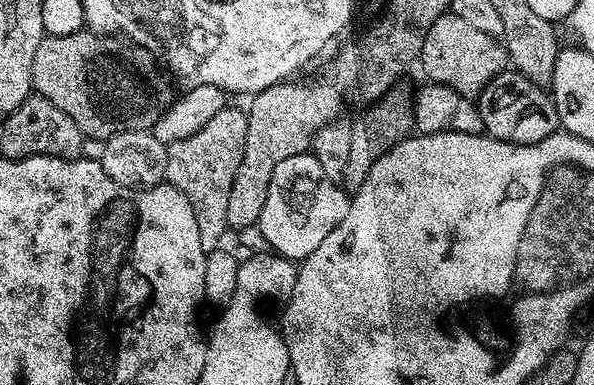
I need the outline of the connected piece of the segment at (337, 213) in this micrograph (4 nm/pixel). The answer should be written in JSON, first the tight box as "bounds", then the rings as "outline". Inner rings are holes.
{"bounds":[258,163,346,263],"outline":[[[285,163],[275,169],[258,222],[268,249],[293,263],[299,263],[318,251],[318,247],[322,247],[322,239],[334,231],[346,212],[345,190],[329,179],[321,165],[296,164],[300,163]]]}

